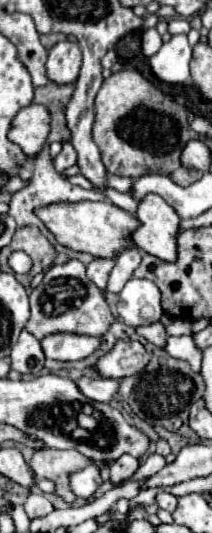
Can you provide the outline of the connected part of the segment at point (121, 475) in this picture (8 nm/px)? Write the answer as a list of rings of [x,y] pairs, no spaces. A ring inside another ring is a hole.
[[[124,454],[122,458],[118,458],[112,466],[110,466],[110,482],[112,484],[122,484],[128,478],[132,478],[132,474],[138,470],[138,460],[134,456]]]

